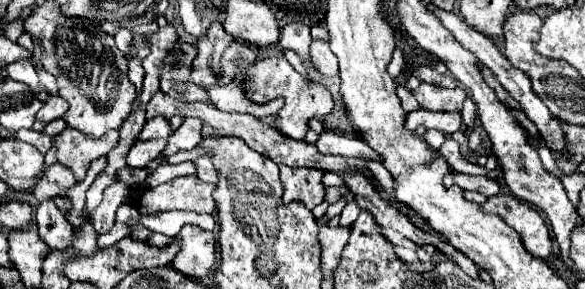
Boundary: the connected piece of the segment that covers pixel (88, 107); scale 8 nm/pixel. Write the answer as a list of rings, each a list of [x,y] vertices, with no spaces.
[[[60,89],[60,97],[64,97],[70,105],[64,115],[66,125],[80,129],[82,133],[88,133],[92,137],[100,137],[110,129],[120,129],[132,105],[132,101],[114,101],[114,107],[104,113],[100,105],[94,99],[84,97],[80,89]]]

